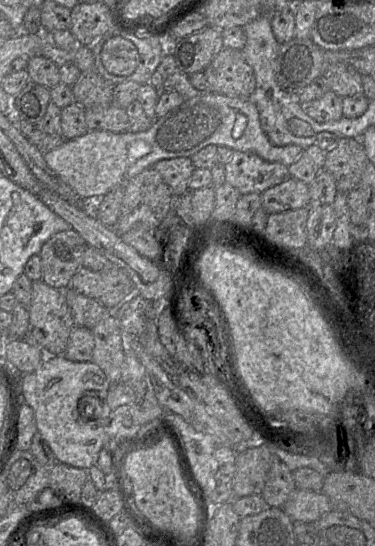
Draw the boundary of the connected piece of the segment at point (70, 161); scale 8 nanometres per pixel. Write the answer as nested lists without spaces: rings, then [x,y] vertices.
[[[200,91],[197,96],[185,100],[166,115],[154,119],[147,131],[88,131],[46,152],[44,160],[60,180],[75,191],[82,207],[93,208],[94,200],[99,200],[116,187],[124,186],[131,178],[154,167],[160,160],[191,158],[208,145],[225,146],[234,152],[253,153],[265,161],[287,167],[295,163],[304,150],[297,145],[273,145],[264,133],[259,111],[250,99]]]

